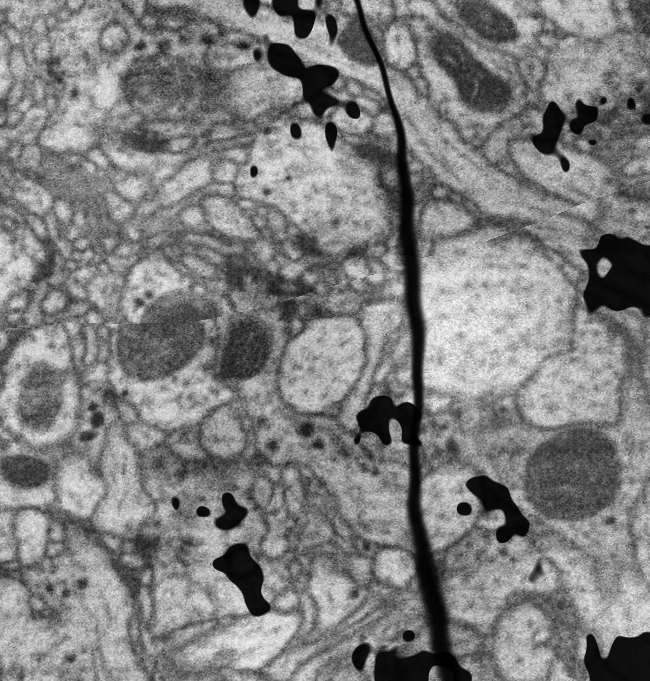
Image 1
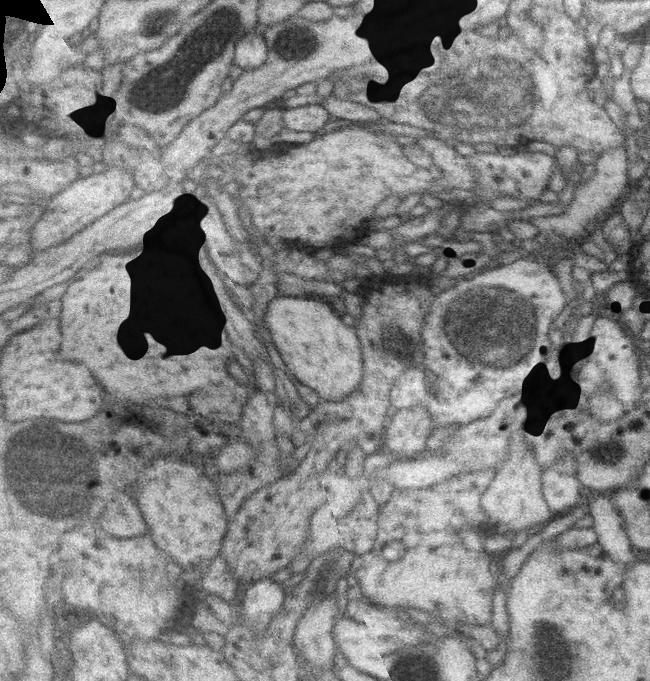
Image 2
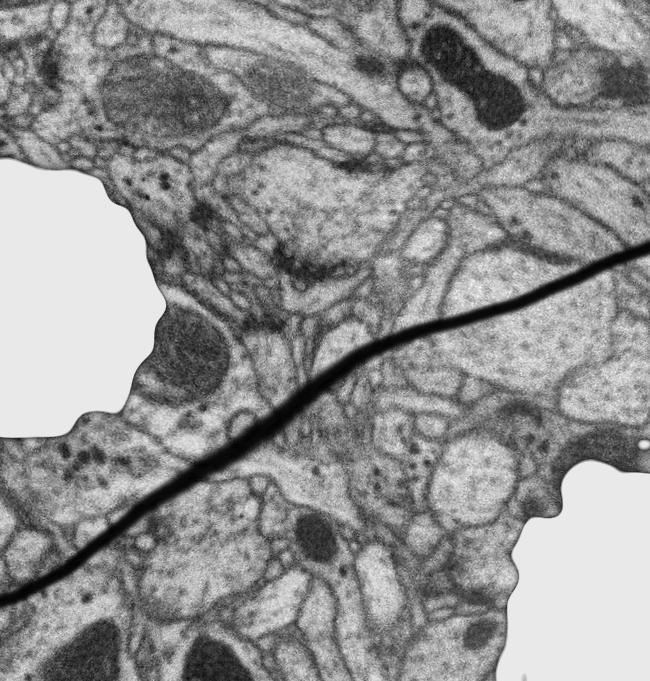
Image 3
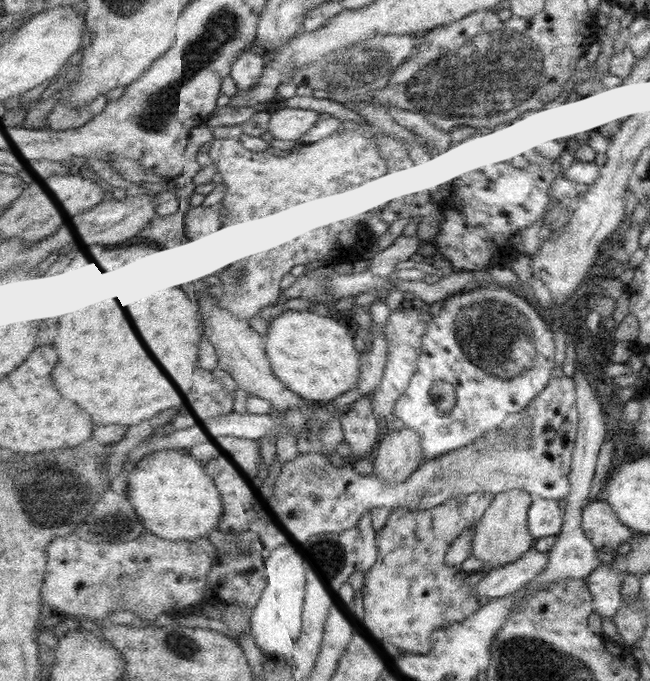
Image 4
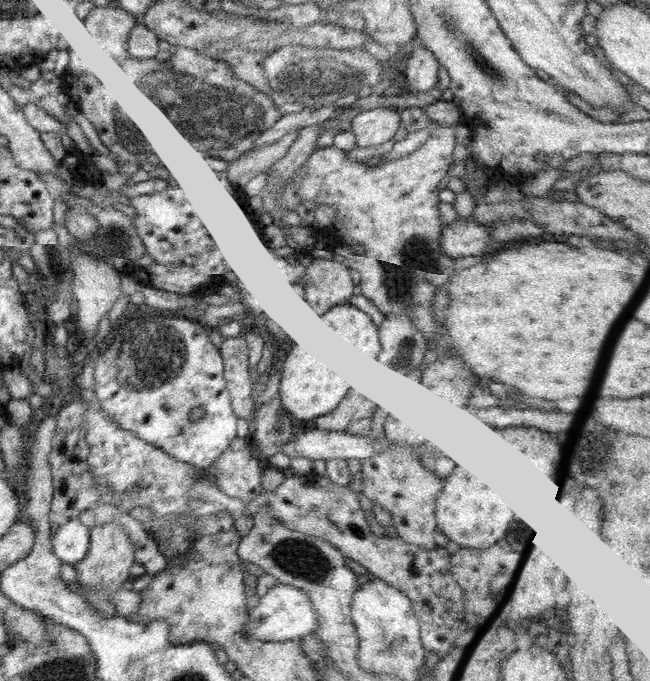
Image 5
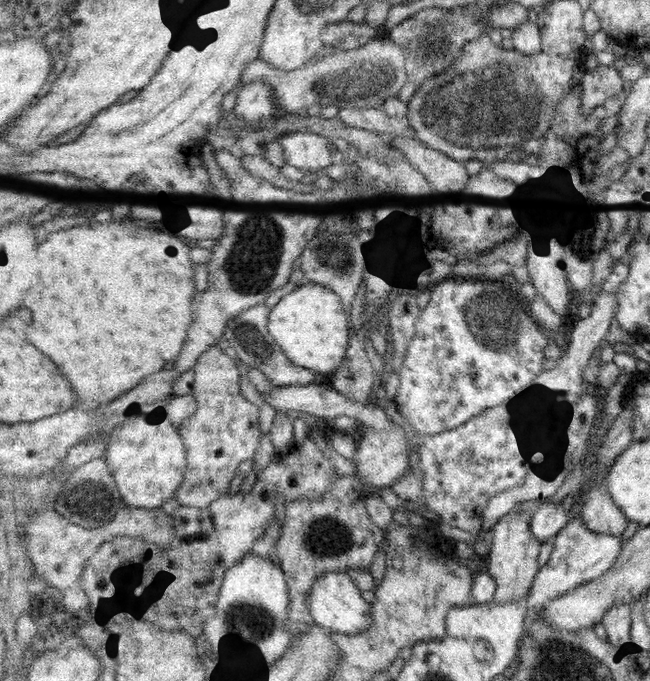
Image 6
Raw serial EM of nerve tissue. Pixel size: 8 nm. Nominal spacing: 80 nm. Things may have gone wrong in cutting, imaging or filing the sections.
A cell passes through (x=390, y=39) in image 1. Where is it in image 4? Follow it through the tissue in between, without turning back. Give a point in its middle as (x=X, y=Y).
(x=247, y=69)

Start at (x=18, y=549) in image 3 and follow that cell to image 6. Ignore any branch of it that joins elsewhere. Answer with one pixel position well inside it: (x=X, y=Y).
(x=598, y=509)

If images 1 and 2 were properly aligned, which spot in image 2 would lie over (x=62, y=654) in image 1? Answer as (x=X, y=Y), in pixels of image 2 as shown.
(x=588, y=643)

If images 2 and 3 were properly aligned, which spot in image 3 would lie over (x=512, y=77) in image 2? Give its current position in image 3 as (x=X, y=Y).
(x=124, y=78)

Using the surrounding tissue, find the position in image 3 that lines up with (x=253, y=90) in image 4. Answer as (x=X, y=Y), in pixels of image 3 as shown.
(x=405, y=113)

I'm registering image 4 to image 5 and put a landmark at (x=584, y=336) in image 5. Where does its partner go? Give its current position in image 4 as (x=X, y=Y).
(x=102, y=366)

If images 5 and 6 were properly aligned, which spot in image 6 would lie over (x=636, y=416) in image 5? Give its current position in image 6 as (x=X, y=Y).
(x=3, y=442)

